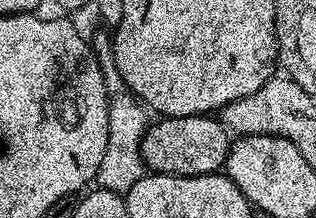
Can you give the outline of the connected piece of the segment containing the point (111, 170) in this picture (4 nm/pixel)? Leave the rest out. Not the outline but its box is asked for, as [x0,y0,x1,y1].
[90,30,150,195]

